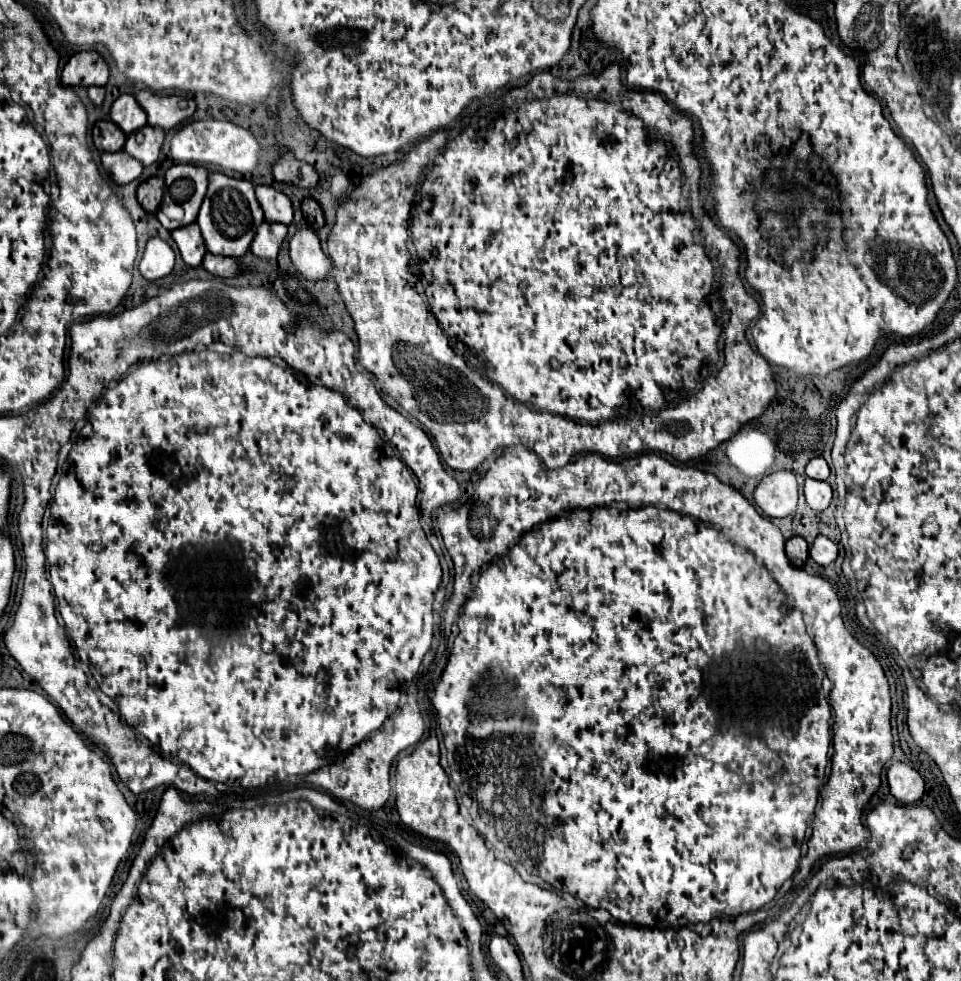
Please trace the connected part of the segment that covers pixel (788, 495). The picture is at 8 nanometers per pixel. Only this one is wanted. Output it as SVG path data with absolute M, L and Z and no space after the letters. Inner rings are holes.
M778 470L760 480L754 490L754 502L770 518L784 518L796 512L798 484L788 470Z

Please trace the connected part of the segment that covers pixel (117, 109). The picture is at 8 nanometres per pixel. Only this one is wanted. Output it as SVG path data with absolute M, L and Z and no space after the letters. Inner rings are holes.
M122 94L110 108L110 120L118 124L124 134L132 134L136 128L142 128L146 124L146 112L140 108L132 94Z

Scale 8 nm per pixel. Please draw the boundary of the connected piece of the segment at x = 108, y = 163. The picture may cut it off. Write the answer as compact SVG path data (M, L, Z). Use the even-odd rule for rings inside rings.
M120 150L120 152L104 152L102 154L102 166L104 166L106 174L116 184L128 184L128 182L132 182L144 170L144 166L140 164L140 160L136 160L134 156L130 156L124 150Z

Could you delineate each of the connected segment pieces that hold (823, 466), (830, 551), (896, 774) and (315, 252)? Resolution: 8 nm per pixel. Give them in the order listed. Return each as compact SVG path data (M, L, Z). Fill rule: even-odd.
M816 456L816 458L812 458L812 460L808 462L806 474L808 474L810 478L814 478L814 480L828 480L830 468L828 468L828 464L826 464L826 460L824 460L822 456Z
M820 534L810 546L810 558L814 558L822 566L828 566L838 558L838 546L830 538Z
M896 762L888 768L888 784L890 794L904 804L912 804L924 794L924 782L920 774L902 762Z
M310 228L298 230L289 240L289 256L300 274L308 282L316 282L328 276L332 268L330 260L320 248L320 240L316 232Z

